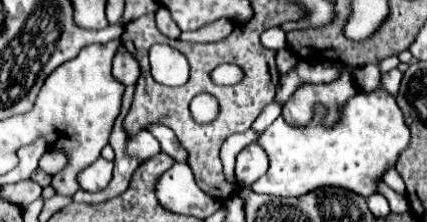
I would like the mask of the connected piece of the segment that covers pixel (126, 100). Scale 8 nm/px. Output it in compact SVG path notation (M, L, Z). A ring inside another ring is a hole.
M126 87L125 92L123 94L123 101L121 104L121 115L117 117L117 121L115 121L115 127L113 127L113 133L111 133L111 139L109 139L109 143L111 143L111 147L115 149L115 162L114 162L114 170L113 177L109 183L109 185L104 189L97 193L89 193L83 191L83 189L79 189L75 195L73 195L73 201L77 203L87 203L87 204L99 204L102 202L106 202L112 198L115 198L126 191L128 188L132 175L135 173L135 169L141 165L141 163L145 163L147 159L151 159L153 155L157 155L157 153L161 153L161 145L157 143L157 139L153 139L153 135L149 135L149 131L141 131L137 137L127 137L127 133L123 131L123 121L125 116L128 114L135 92L135 87Z

